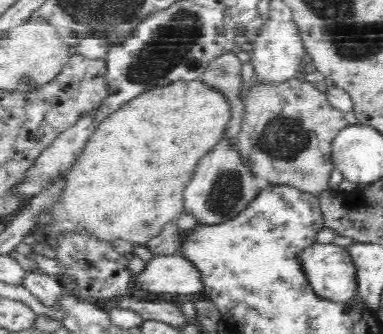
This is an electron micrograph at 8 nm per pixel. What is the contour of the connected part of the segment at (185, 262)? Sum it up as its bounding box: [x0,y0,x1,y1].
[135,253,205,295]

